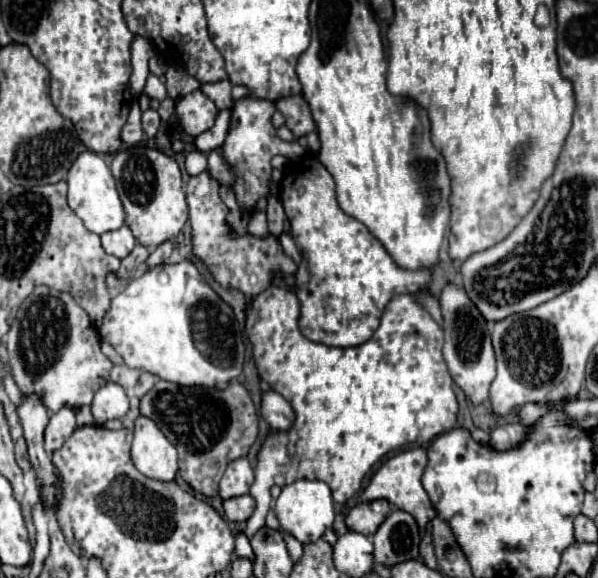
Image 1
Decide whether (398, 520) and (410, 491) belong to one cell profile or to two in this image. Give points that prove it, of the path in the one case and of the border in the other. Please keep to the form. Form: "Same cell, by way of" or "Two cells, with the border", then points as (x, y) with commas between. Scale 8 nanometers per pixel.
Two cells, with the border (394, 508), (404, 510), (404, 512), (408, 512), (408, 514), (411, 514), (416, 519), (419, 529), (422, 532)

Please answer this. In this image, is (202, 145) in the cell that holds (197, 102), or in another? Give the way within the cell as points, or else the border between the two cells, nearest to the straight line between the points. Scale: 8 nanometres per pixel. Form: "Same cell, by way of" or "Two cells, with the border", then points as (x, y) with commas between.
Two cells, with the border (195, 137), (212, 128), (219, 110)

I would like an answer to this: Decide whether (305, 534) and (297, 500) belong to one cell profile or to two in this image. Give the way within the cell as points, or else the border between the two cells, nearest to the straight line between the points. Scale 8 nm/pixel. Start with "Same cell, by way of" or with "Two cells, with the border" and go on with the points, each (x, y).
Same cell, by way of (310, 514)

